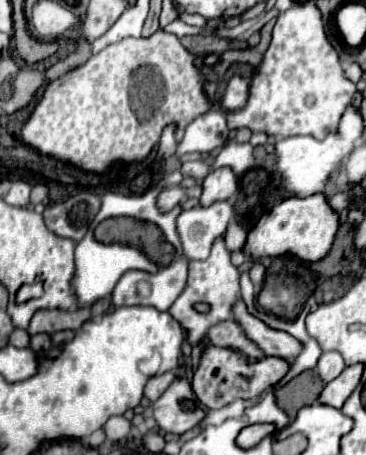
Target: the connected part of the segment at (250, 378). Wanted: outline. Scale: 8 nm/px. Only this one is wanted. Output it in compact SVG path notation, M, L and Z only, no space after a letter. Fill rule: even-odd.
M209 347L205 349L205 355L201 357L201 363L193 375L191 387L197 395L197 399L209 407L209 409L221 409L237 399L255 399L263 395L269 387L275 387L291 369L291 363L277 357L265 357L261 361L249 361L245 355L223 349L223 347Z

